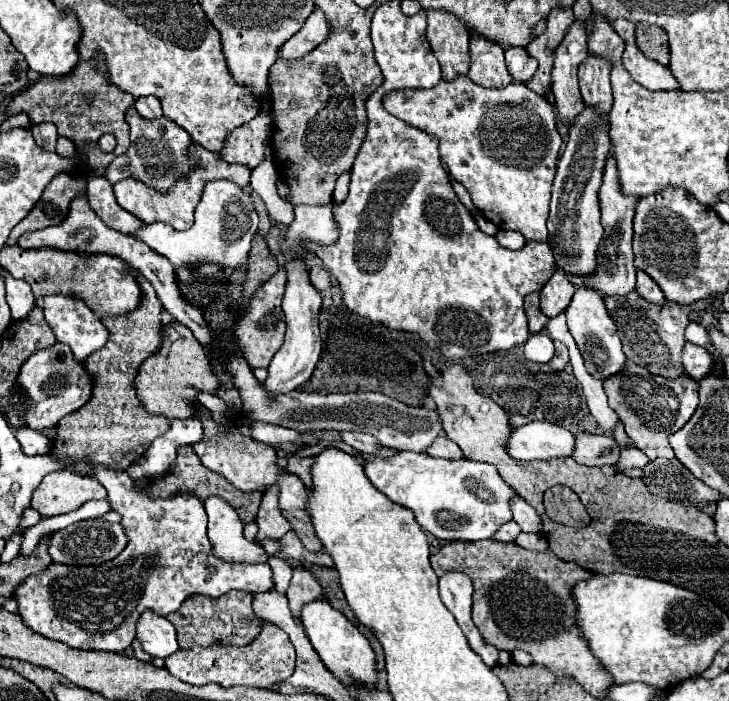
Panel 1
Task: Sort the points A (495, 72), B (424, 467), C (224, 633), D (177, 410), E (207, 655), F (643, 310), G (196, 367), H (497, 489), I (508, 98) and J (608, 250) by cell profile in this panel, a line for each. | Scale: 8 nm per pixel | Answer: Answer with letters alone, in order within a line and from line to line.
A
B H
C
D G
E
F
I
J

